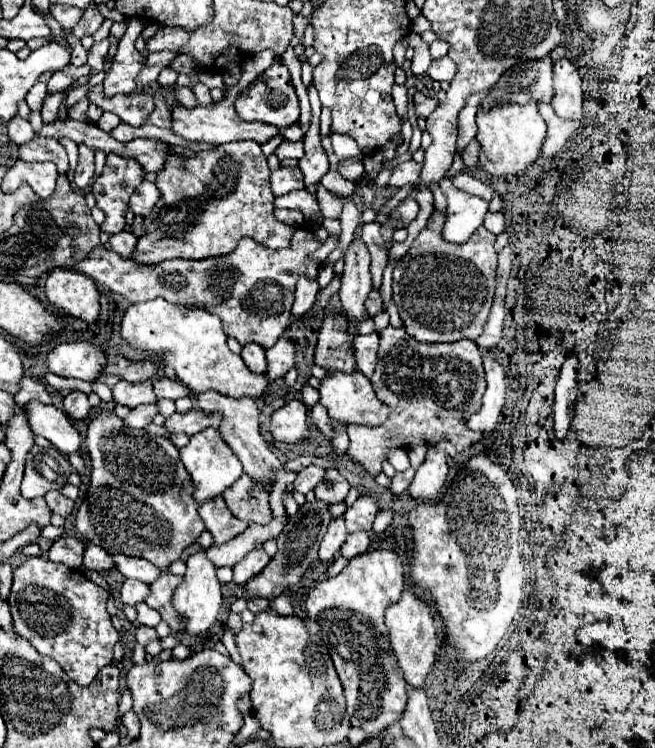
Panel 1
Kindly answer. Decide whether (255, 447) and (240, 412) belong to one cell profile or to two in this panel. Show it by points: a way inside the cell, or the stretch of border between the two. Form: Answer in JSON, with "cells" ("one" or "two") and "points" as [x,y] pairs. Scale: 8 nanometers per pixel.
{"cells":"one","points":[[247,428]]}

